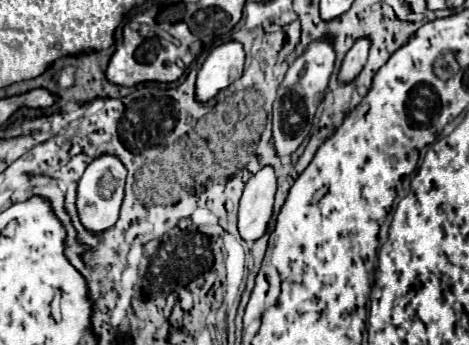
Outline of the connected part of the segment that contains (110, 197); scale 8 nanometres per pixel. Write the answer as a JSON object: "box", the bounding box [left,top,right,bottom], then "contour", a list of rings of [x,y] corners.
{"box":[76,155,126,235],"contour":[[[104,155],[94,159],[86,167],[76,193],[76,209],[84,229],[88,229],[94,235],[100,235],[118,221],[118,211],[124,197],[124,181],[126,181],[126,167],[120,163],[118,157]]]}

